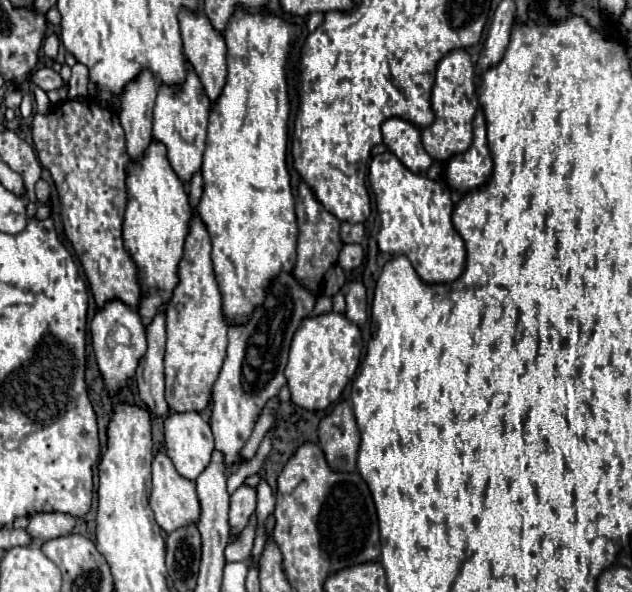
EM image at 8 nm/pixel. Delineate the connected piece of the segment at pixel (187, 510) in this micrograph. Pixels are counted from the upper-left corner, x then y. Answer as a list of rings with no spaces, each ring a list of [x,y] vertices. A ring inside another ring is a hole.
[[[157,452],[153,460],[151,510],[157,524],[169,532],[185,522],[197,522],[197,492],[191,480],[183,478],[165,452]]]

